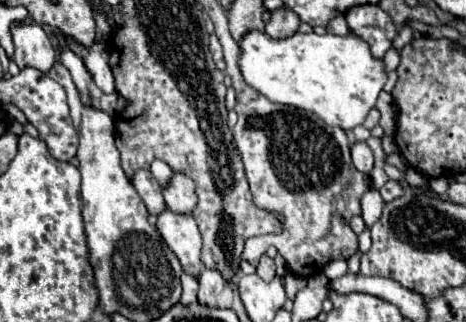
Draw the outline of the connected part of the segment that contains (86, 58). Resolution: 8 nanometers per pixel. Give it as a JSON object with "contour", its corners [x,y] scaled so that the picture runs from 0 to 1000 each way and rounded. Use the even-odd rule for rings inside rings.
{"contour":[[[135,112],[135,124],[157,143],[157,155],[165,155],[165,168],[174,168],[182,205],[191,211],[195,236],[200,236],[200,255],[225,286],[225,292],[238,292],[247,286],[247,248],[242,248],[242,230],[238,230],[238,211],[234,211],[234,149],[225,130],[208,130],[204,143],[195,143],[191,155],[182,155],[178,143],[165,143],[165,137],[152,137],[148,118]]]}

